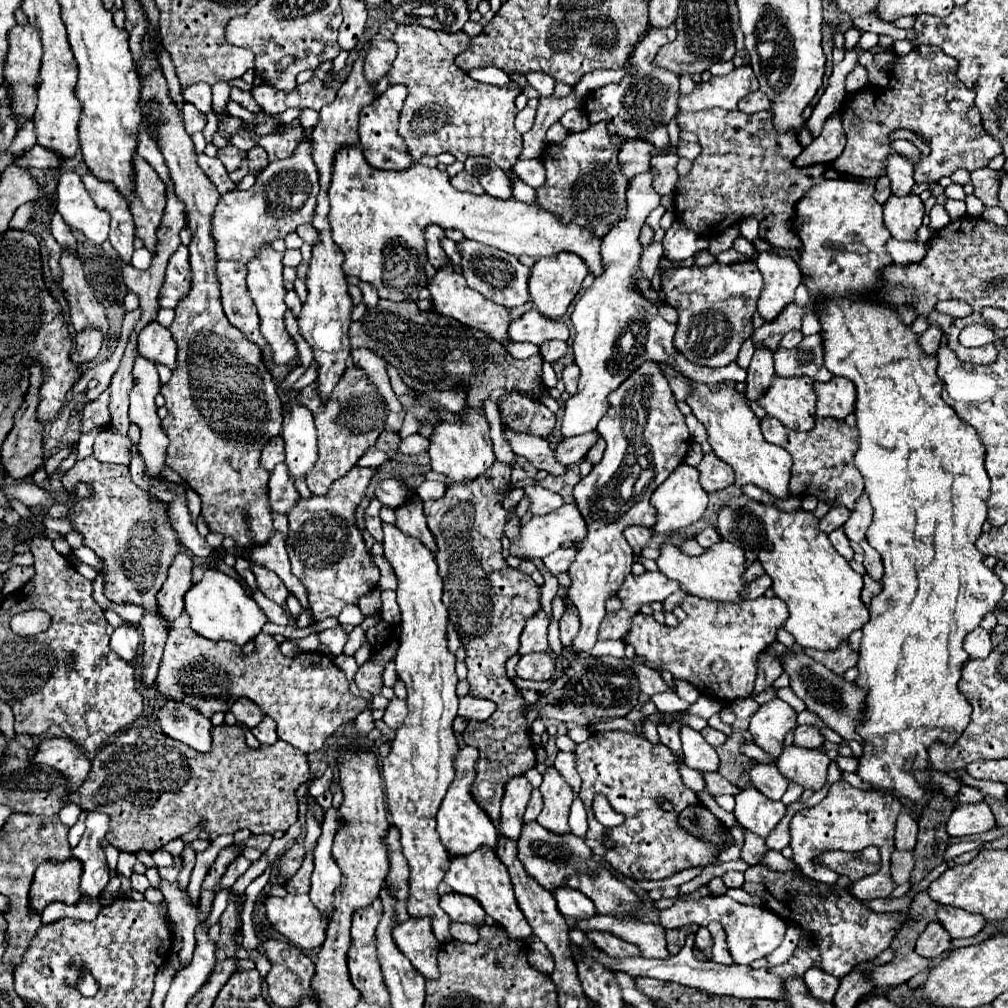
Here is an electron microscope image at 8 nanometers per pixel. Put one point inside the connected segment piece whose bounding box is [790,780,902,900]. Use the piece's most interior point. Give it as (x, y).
(850, 819)

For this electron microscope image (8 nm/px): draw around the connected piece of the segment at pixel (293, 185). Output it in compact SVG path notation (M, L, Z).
M304 138L298 142L292 156L270 162L268 168L256 176L256 184L252 188L234 190L220 198L212 218L212 234L216 238L218 258L248 264L260 254L262 246L268 246L278 238L286 238L302 224L310 224L316 210L318 190L318 168L314 166L310 154L310 138Z

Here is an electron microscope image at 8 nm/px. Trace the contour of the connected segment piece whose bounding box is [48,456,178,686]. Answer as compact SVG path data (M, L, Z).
M88 456L76 462L64 476L64 490L72 492L78 482L90 482L94 494L84 502L66 502L54 504L48 514L52 518L68 516L74 524L74 530L82 532L84 546L92 548L106 564L106 596L112 602L126 602L144 608L142 618L142 636L144 636L144 662L142 662L142 684L150 686L156 680L158 666L162 660L162 650L166 644L166 634L170 632L172 622L158 618L156 594L166 580L166 572L178 552L178 536L170 528L162 506L154 504L130 478L128 466L100 462L94 456Z

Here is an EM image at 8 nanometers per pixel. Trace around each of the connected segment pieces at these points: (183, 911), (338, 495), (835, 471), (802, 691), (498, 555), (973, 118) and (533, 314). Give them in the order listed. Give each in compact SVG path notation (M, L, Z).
M160 880L160 892L168 900L168 910L170 910L170 922L174 924L176 936L182 938L182 950L178 954L180 962L188 964L194 952L194 930L200 924L198 922L198 904L190 900L188 890L180 890L178 882L168 882Z
M354 466L354 470L334 482L326 494L312 496L310 500L300 498L298 506L288 514L290 534L286 550L292 562L292 574L306 588L316 622L338 616L346 604L356 604L360 596L378 584L378 568L370 562L362 532L356 528L354 520L354 508L360 504L372 474L372 468Z
M774 416L760 420L762 434L768 442L782 446L792 454L792 478L790 494L792 496L816 496L818 500L828 502L830 506L846 506L854 510L856 498L864 492L864 478L854 466L854 450L858 450L858 430L850 428L844 420L834 418L816 418L816 428L808 432L798 432L782 426Z
M788 652L786 658L784 658L784 670L790 674L792 690L796 692L798 698L804 700L808 710L816 712L844 740L858 740L858 742L862 742L860 736L854 730L856 722L860 720L858 710L862 710L862 702L864 702L864 696L866 696L862 690L856 690L856 686L852 686L852 682L846 682L842 676L836 676L824 664L812 660L804 652L802 654Z
M494 462L482 478L468 484L452 484L440 500L424 502L428 528L434 540L438 540L436 562L444 580L442 602L448 606L448 618L466 650L470 696L498 704L498 710L486 724L468 724L464 730L464 742L480 750L472 794L496 826L506 782L536 766L536 752L524 716L526 702L504 668L506 660L518 652L522 626L540 608L540 586L528 574L508 566L502 556L504 526L514 514L502 506L502 500L508 496L502 488L508 484L510 466Z
M916 46L910 54L898 56L886 88L860 90L842 104L842 120L848 142L844 152L832 162L832 168L842 174L880 178L886 174L884 158L894 152L888 146L888 134L896 128L920 132L930 140L930 154L922 156L920 164L914 168L916 182L938 182L960 168L968 172L986 168L994 156L1002 154L1002 146L984 132L980 112L974 106L976 94L956 78L956 70L958 62L934 46Z
M536 308L526 312L522 318L510 322L508 334L514 342L532 342L542 344L546 340L568 340L570 332L562 320L550 320L542 316Z

